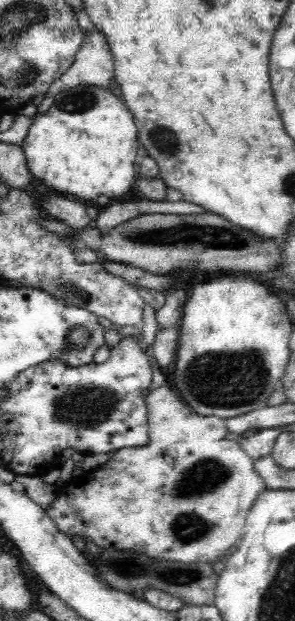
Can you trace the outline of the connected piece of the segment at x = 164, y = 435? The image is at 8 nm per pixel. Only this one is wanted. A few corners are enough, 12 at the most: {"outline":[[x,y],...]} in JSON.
{"outline":[[163,385],[148,440],[58,486],[70,540],[213,564],[265,488]]}

